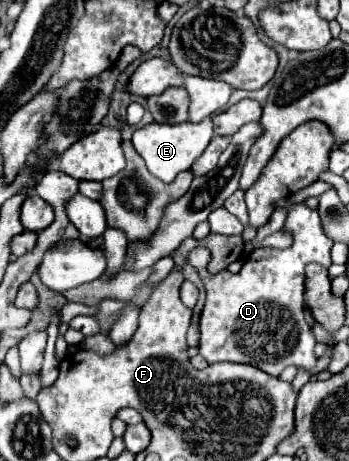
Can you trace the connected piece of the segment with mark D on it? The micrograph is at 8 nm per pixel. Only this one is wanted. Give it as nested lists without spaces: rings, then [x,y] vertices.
[[[279,200],[277,208],[287,208],[283,230],[293,236],[289,248],[257,248],[237,274],[229,270],[199,274],[207,292],[201,312],[199,354],[209,364],[223,360],[251,364],[275,378],[291,364],[303,370],[313,370],[317,364],[317,340],[303,316],[303,280],[307,264],[331,264],[329,250],[333,242],[325,236],[317,210],[305,204],[291,204],[289,200]]]

